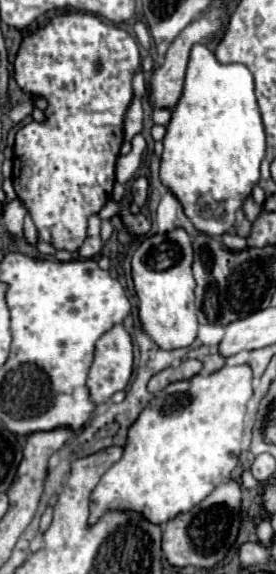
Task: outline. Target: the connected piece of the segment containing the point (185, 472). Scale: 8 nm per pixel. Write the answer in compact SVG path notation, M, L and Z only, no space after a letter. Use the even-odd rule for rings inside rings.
M225 365L215 373L195 375L191 379L171 383L159 391L129 429L123 457L107 469L99 485L93 489L89 523L95 523L105 511L111 509L135 509L141 511L151 523L161 525L183 511L191 511L217 485L225 483L239 461L247 401L253 397L251 379L253 371L249 365Z

